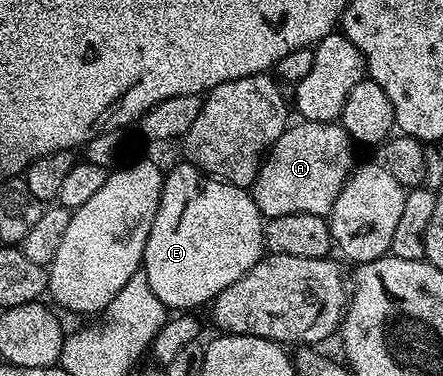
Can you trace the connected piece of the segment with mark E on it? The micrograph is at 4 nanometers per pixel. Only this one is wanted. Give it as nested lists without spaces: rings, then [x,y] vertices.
[[[182,164],[166,170],[157,215],[145,243],[141,267],[145,275],[149,275],[153,295],[157,295],[168,310],[195,311],[198,305],[206,306],[218,293],[225,291],[229,283],[237,283],[245,271],[252,269],[263,258],[265,218],[244,186],[230,185],[218,177],[207,176],[193,164]]]

